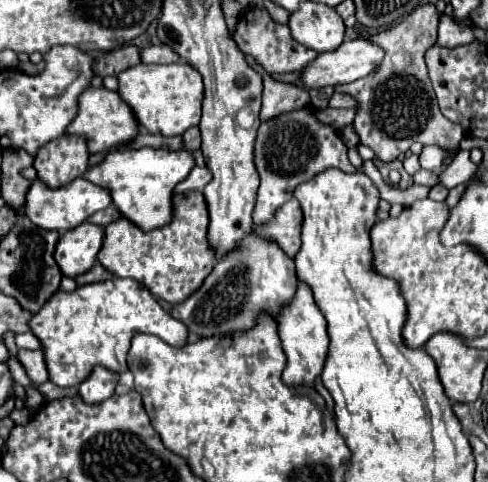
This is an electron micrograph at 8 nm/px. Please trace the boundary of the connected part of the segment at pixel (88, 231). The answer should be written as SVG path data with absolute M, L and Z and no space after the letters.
M83 223L63 233L55 247L55 261L65 277L77 277L89 271L101 249L103 229L91 223Z

